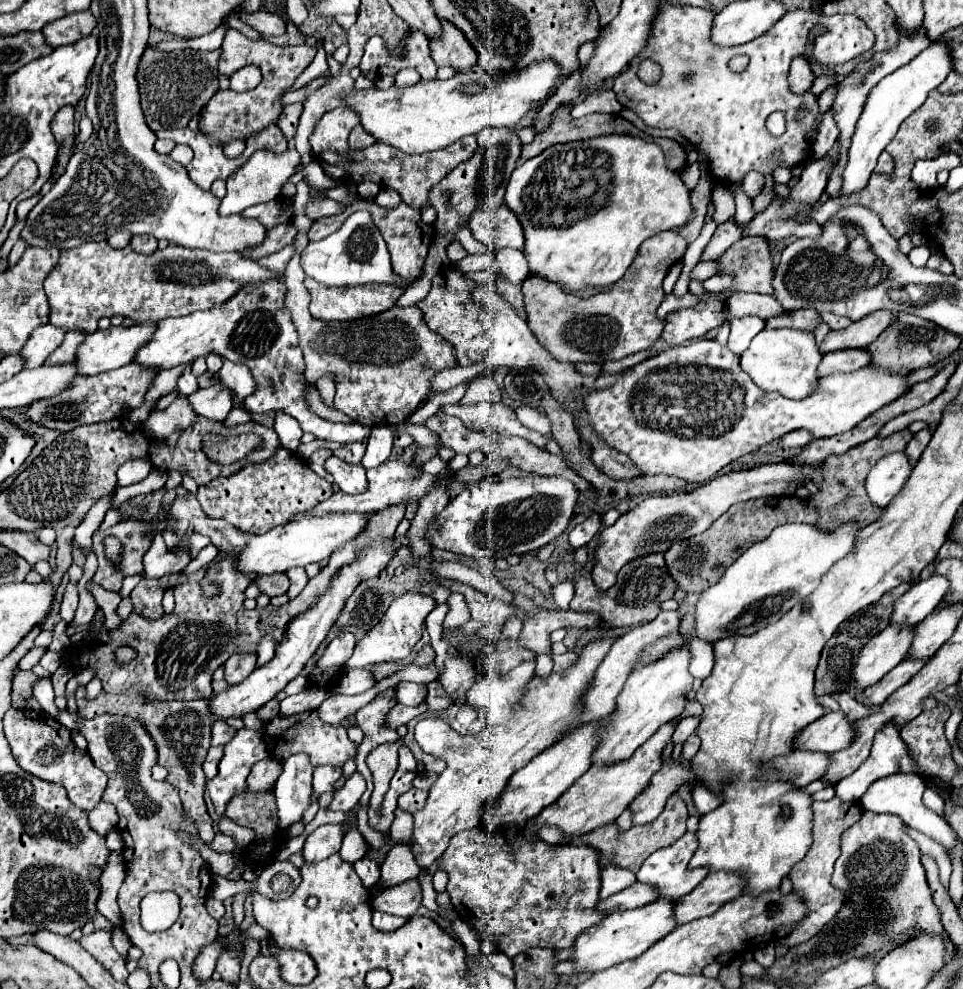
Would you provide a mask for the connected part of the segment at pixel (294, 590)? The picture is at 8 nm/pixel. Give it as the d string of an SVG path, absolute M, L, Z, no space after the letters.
M291 567L291 571L287 571L287 575L289 575L289 579L291 579L291 587L289 587L289 591L287 591L287 597L297 597L301 591L303 591L303 587L307 585L307 581L309 581L309 577L305 575L305 569L303 567Z

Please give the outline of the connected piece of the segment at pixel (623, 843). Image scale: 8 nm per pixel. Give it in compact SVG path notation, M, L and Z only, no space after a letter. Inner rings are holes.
M675 793L669 797L663 813L647 823L647 825L633 825L631 829L627 831L619 831L617 823L611 823L607 827L601 827L601 829L595 829L591 831L591 835L581 835L579 839L563 839L563 831L559 831L559 827L539 827L537 835L539 839L547 841L547 843L553 843L553 845L589 845L593 847L595 851L599 851L599 865L605 867L609 863L613 863L615 867L623 867L623 869L629 869L633 873L639 871L641 863L657 849L661 847L667 847L671 843L675 843L679 837L685 835L685 821L687 821L687 807L685 807L685 801Z

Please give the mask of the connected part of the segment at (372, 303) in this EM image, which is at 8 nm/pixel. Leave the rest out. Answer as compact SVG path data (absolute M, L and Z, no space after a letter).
M311 277L305 279L305 287L311 295L309 311L315 319L321 319L321 321L351 321L351 319L383 313L391 309L397 303L397 299L405 293L405 289L401 287L381 285L381 283L369 283L369 285L357 285L357 287L327 287L327 285L317 283Z

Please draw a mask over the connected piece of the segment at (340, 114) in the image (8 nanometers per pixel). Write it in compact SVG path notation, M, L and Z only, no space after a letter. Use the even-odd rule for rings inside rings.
M333 109L321 117L321 121L315 127L315 133L309 137L315 161L341 167L345 171L347 183L373 181L381 187L395 189L397 193L401 193L403 203L407 203L409 207L415 207L419 211L431 207L431 203L429 203L431 187L435 187L435 183L439 183L459 163L467 161L477 149L477 135L467 135L467 137L459 139L459 143L453 143L439 151L421 153L421 155L407 155L395 147L387 147L387 143L377 143L367 149L351 149L347 143L347 137L357 123L355 119L357 117L351 109Z

